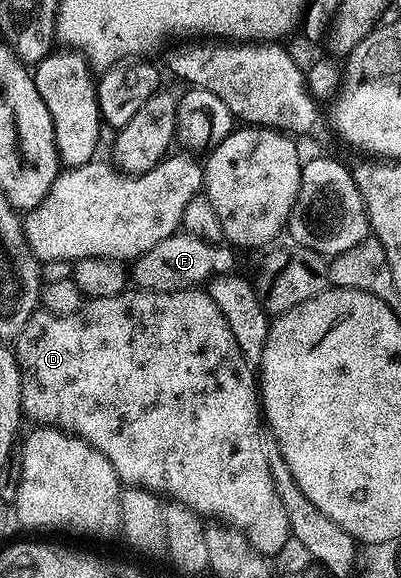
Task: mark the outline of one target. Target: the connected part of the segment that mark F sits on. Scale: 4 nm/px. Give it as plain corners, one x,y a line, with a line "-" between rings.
177,231
153,249
136,258
131,265
132,282
144,291
177,292
192,290
215,277
223,277
234,270
234,250
225,243
211,243
184,231

